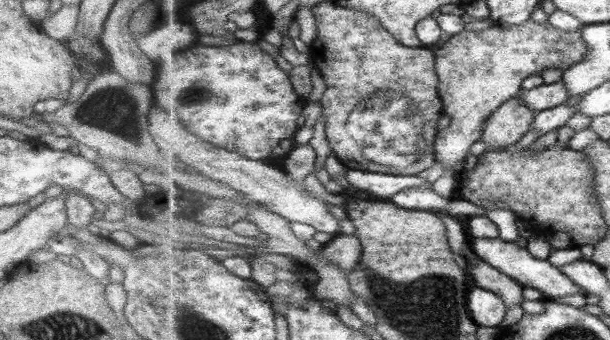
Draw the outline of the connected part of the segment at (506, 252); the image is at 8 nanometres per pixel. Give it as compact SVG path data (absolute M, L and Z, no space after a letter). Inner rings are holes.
M470 237L470 247L473 252L482 260L496 269L504 272L508 277L514 278L522 286L526 288L534 288L540 291L544 298L556 299L557 297L566 297L566 295L583 294L586 295L584 289L576 286L574 281L570 279L559 267L556 267L550 260L538 259L530 253L525 247L520 247L518 243L507 242L502 238L474 238Z

